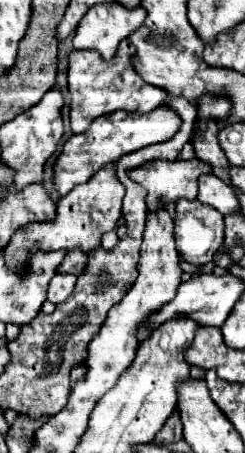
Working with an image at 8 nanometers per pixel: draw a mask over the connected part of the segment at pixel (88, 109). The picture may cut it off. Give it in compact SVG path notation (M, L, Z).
M122 41L116 55L110 61L102 61L94 51L72 51L68 63L68 91L72 97L70 105L70 127L74 133L82 133L92 119L112 111L140 111L148 113L166 101L166 91L142 81L130 63L134 47Z

